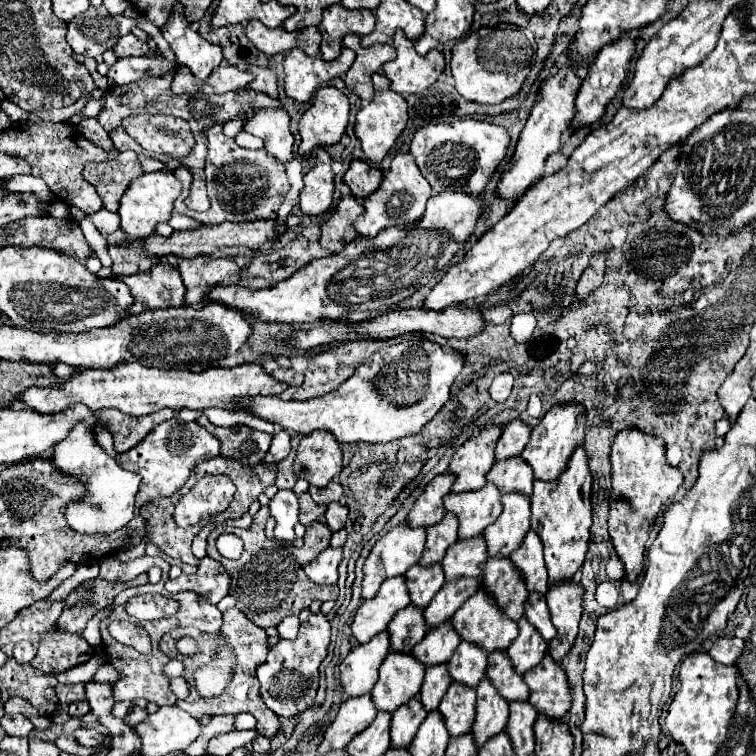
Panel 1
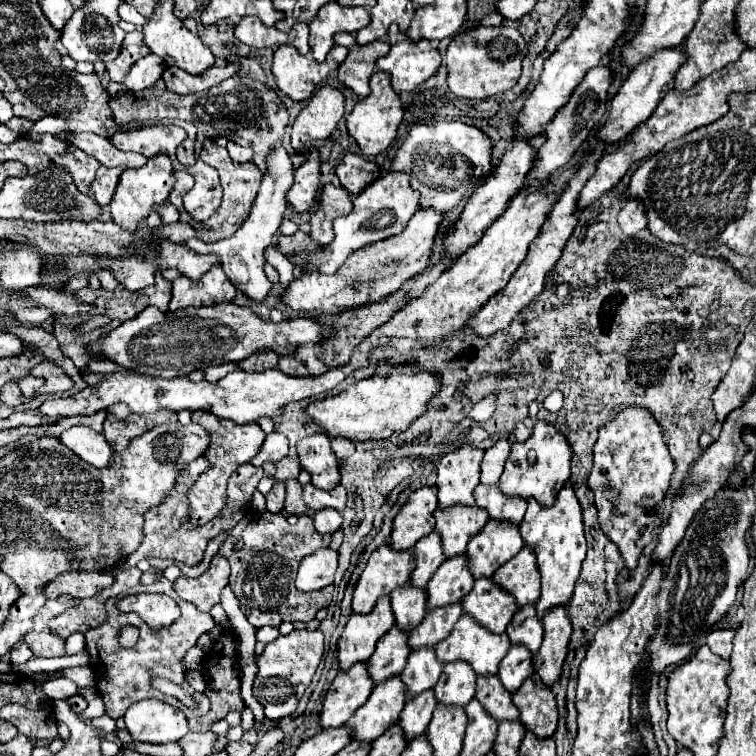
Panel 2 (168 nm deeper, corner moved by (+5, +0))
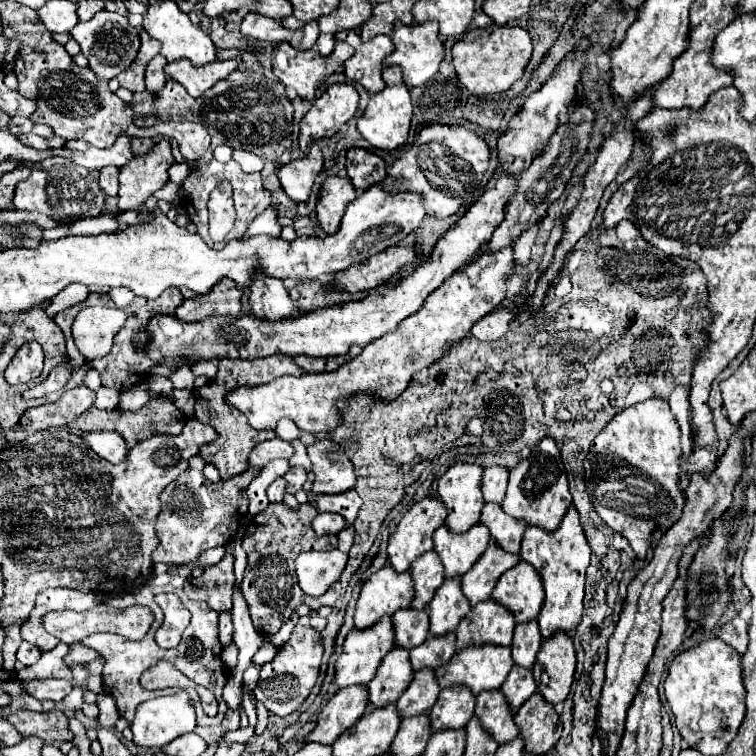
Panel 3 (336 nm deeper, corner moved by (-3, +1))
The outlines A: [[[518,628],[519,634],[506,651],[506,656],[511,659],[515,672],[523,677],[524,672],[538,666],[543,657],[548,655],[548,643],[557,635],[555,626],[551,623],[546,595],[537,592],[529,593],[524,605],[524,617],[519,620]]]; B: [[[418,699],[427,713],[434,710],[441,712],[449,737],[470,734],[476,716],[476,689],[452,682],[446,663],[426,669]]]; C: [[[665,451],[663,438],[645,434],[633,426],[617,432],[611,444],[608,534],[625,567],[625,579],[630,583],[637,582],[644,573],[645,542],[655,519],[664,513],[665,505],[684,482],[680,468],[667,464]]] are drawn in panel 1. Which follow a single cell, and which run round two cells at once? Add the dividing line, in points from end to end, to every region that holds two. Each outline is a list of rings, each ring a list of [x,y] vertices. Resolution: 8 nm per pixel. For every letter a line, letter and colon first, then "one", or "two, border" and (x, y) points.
A: two, border (523, 618), (535, 630), (548, 642)
B: two, border (452, 682), (439, 700), (438, 709)
C: one

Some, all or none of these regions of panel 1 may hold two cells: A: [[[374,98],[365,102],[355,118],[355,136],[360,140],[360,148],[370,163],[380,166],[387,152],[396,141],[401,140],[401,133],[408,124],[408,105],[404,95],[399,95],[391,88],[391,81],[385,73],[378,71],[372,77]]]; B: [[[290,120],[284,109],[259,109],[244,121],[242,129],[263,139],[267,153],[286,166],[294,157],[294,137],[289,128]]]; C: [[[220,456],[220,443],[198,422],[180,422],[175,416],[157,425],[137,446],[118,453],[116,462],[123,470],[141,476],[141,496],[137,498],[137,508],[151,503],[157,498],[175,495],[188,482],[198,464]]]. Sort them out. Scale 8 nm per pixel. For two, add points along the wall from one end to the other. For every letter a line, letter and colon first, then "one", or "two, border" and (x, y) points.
A: one
B: one
C: one

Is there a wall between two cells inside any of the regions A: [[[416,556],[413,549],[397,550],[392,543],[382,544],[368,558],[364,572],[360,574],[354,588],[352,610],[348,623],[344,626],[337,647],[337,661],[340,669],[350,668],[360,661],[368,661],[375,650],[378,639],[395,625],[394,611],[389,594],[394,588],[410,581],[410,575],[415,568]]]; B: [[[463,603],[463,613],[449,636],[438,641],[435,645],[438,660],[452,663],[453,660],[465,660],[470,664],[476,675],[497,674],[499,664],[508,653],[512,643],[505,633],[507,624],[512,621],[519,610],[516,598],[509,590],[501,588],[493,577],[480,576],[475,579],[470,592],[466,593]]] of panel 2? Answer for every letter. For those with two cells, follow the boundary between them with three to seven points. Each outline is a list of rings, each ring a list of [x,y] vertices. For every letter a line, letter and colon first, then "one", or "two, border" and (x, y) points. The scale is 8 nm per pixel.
A: two, border (388, 595), (383, 595), (373, 605), (373, 608), (365, 613), (353, 612)
B: two, border (463, 613), (465, 612), (473, 617), (489, 631), (497, 634), (504, 633)

